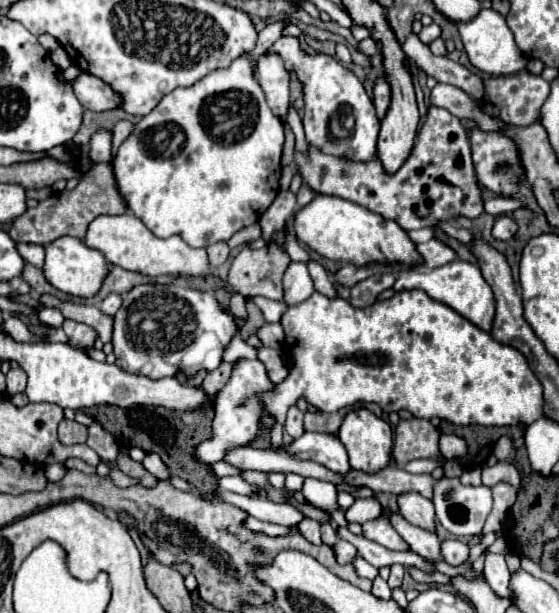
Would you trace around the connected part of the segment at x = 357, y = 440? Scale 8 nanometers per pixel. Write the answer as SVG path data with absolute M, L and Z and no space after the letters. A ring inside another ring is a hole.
M369 409L349 411L339 427L339 439L349 453L353 469L375 473L389 463L393 445L391 425Z

